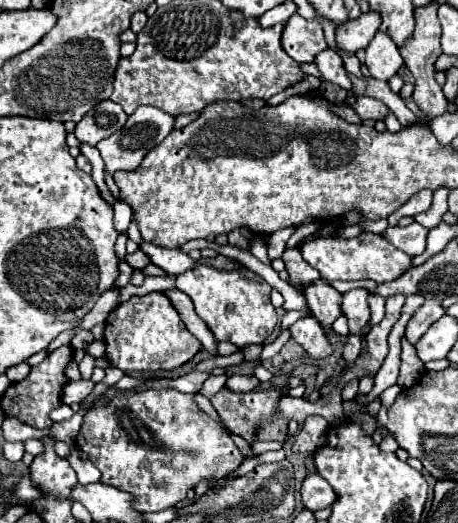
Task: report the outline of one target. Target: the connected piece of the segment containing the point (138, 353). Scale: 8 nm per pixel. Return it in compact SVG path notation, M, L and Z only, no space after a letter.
M165 293L133 296L111 311L105 325L107 359L121 371L171 371L187 363L201 345L187 327L181 323L179 313L173 309Z

